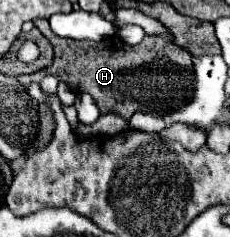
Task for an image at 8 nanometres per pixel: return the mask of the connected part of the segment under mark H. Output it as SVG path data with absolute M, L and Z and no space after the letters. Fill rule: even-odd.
M34 19L34 25L40 29L40 33L52 43L54 47L54 61L50 67L34 73L34 75L20 75L18 81L28 87L34 81L40 81L44 75L56 75L58 81L68 83L68 87L72 91L78 93L88 93L92 95L94 103L98 105L100 113L118 113L124 119L130 119L136 111L146 111L146 113L158 113L160 117L178 111L180 107L184 107L194 93L194 65L192 65L192 55L188 51L184 51L182 47L176 47L170 41L164 41L160 37L146 37L140 45L128 47L122 39L118 39L118 35L112 35L108 39L102 39L98 43L94 41L72 41L72 39L64 39L52 33L50 25L46 19Z

